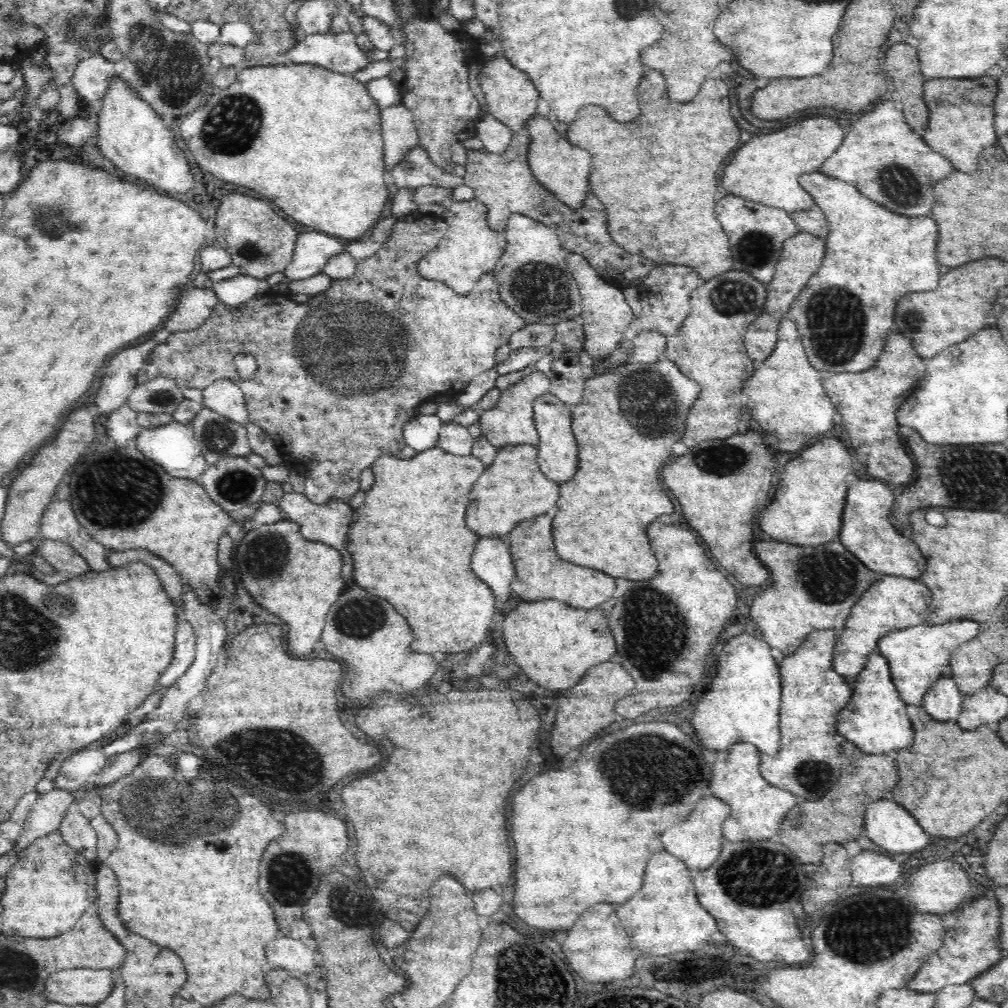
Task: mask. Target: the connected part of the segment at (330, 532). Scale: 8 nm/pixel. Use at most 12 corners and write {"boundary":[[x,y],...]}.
{"boundary":[[284,493],[279,507],[308,541],[338,548],[346,584],[352,556],[346,538],[355,509],[332,499],[316,504]]}

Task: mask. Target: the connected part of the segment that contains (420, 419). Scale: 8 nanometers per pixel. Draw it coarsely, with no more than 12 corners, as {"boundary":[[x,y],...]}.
{"boundary":[[436,410],[404,427],[406,444],[418,452],[436,447],[443,420]]}

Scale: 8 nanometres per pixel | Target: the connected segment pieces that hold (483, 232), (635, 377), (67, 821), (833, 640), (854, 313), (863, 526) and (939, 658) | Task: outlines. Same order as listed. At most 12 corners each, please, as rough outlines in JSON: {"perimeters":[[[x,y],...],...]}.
{"perimeters":[[[456,201],[418,273],[470,295],[492,273],[507,238],[487,223],[488,207]],[[626,362],[570,406],[580,468],[552,528],[564,560],[658,572],[660,468],[700,386]],[[75,807],[61,820],[63,839],[96,861],[97,832]],[[811,632],[782,670],[772,786],[822,798],[841,775],[836,716],[853,687],[839,636]],[[819,170],[820,270],[787,312],[822,374],[874,366],[938,288],[938,226]],[[888,484],[848,488],[842,544],[874,572],[918,578],[926,560],[895,529]],[[920,624],[885,634],[878,652],[907,705],[920,706],[951,652],[984,626]]]}

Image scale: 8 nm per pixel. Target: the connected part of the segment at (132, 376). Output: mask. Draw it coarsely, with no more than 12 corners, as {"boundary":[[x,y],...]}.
{"boundary":[[171,333],[116,354],[104,368],[93,410],[108,415],[127,404],[148,355]]}

